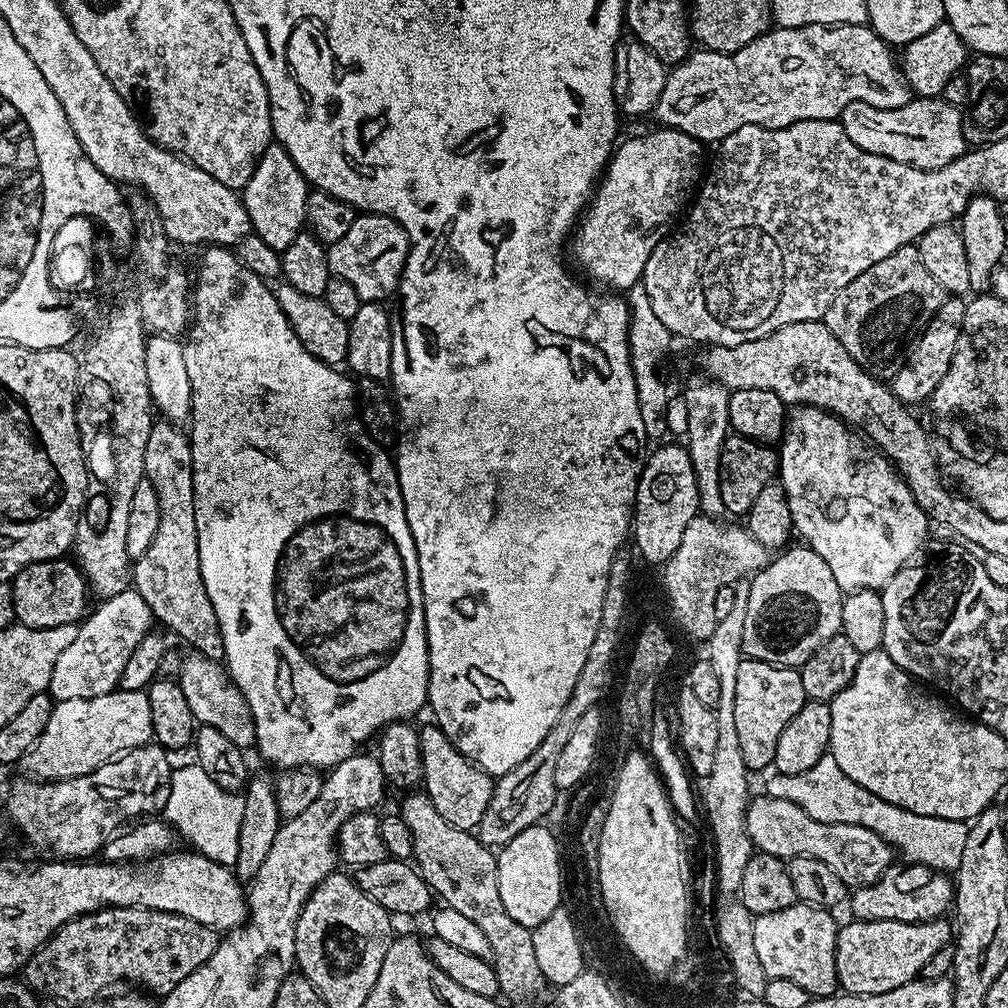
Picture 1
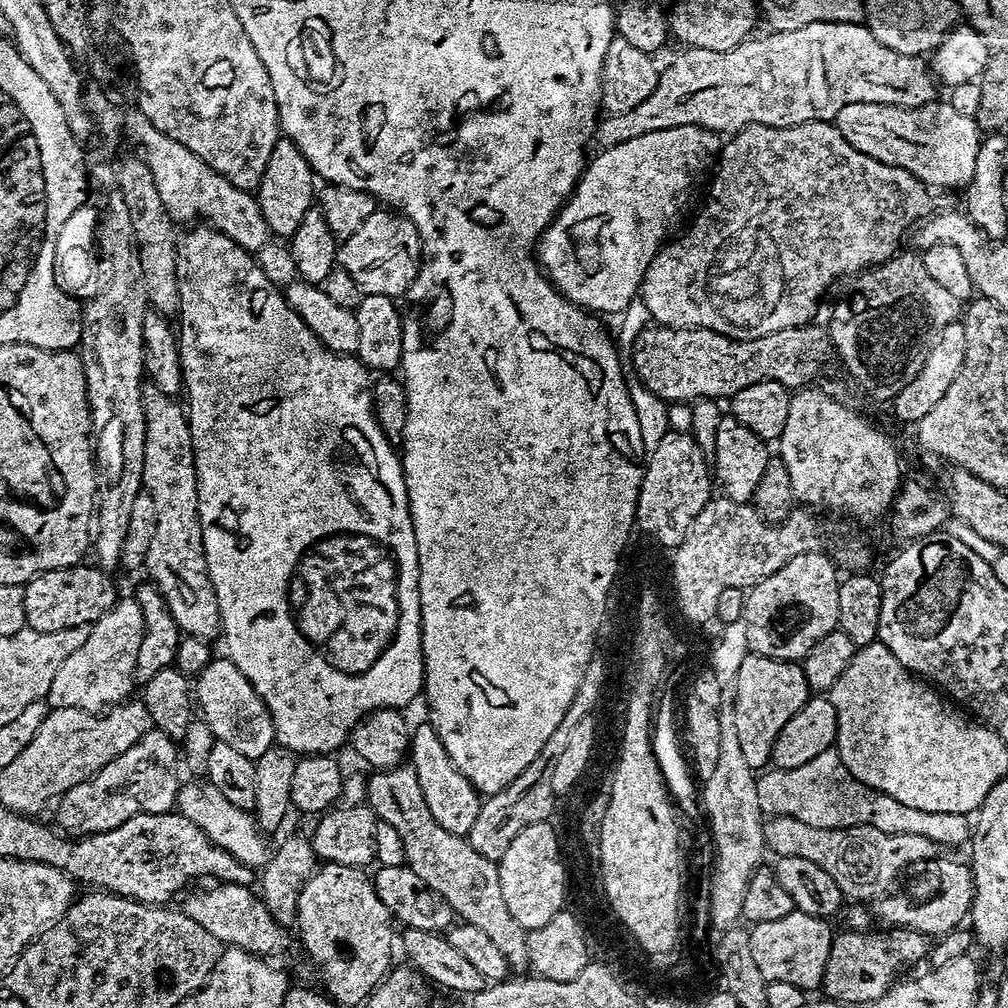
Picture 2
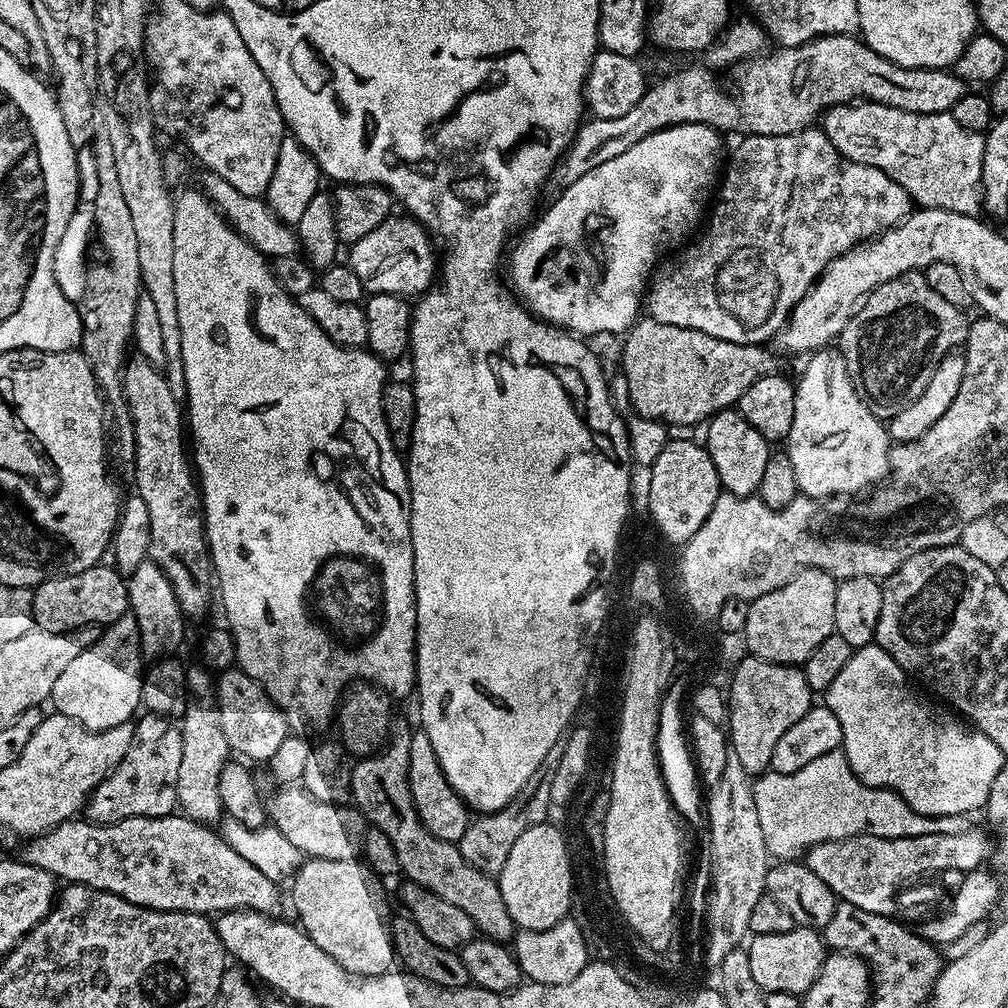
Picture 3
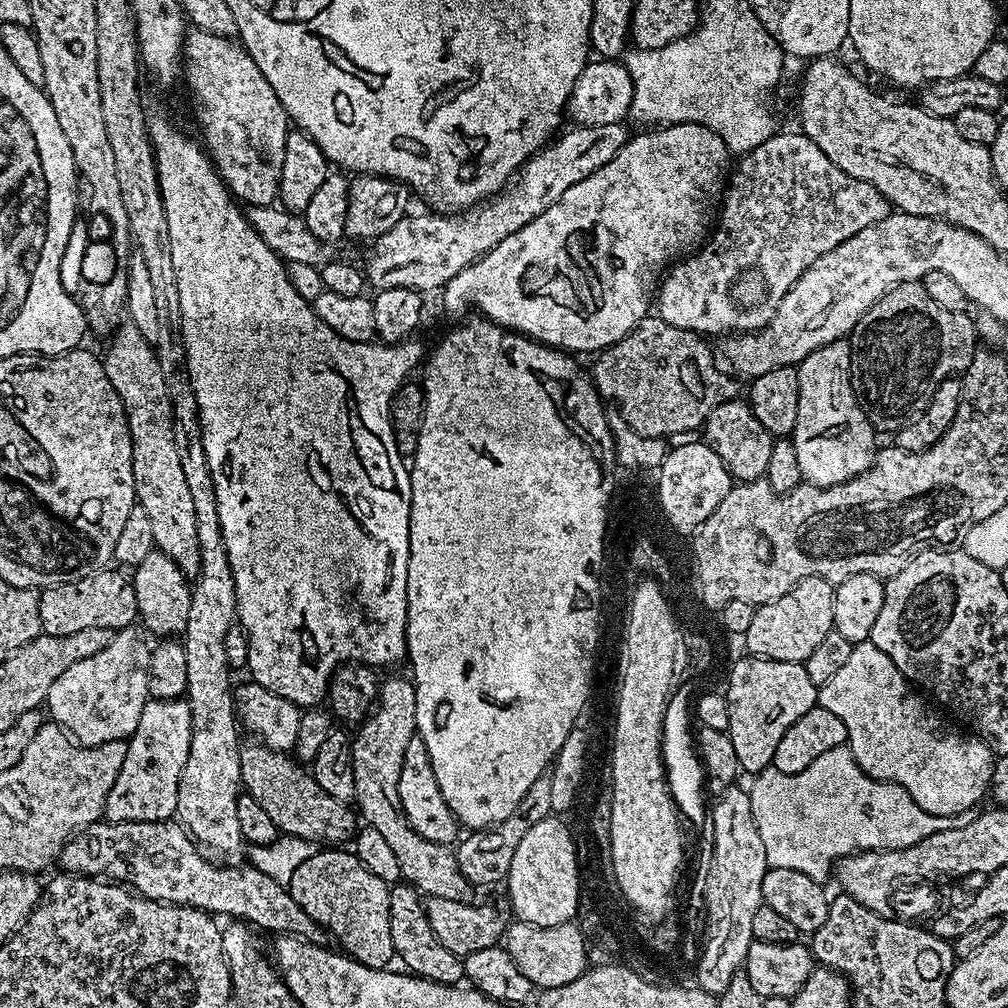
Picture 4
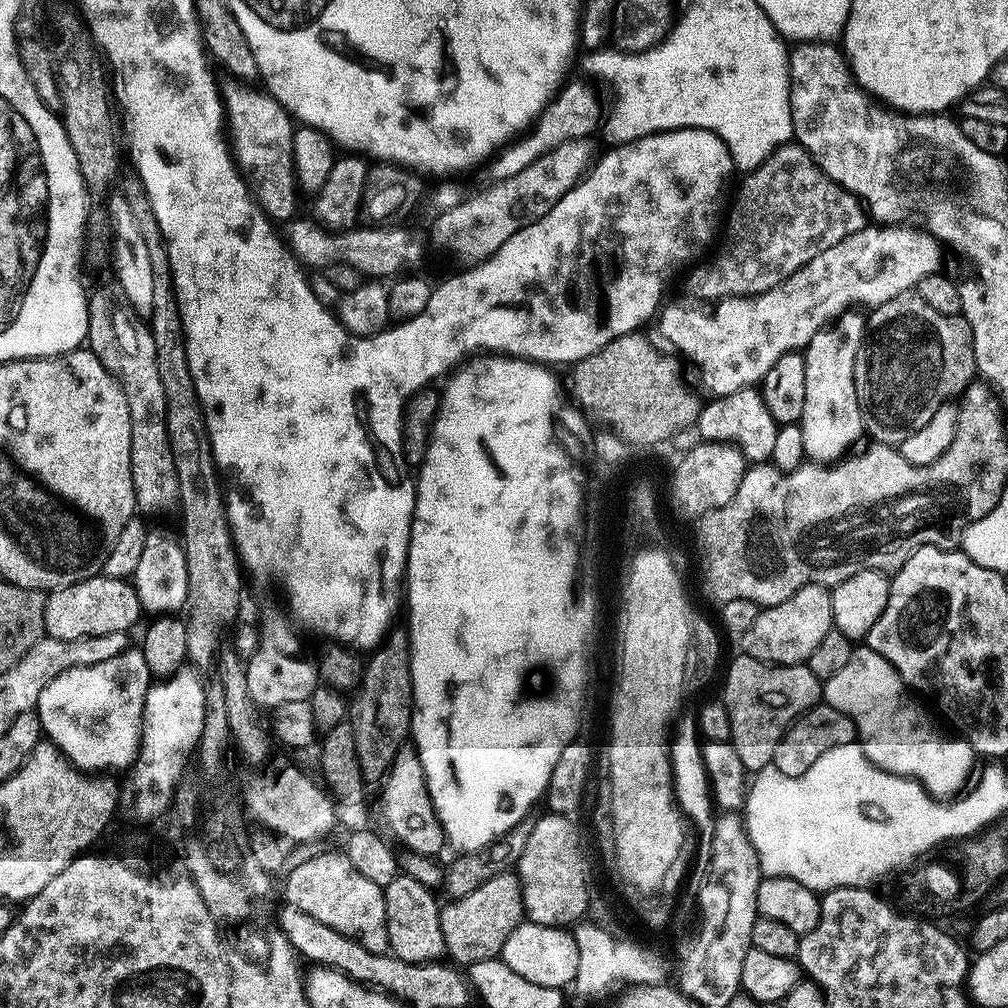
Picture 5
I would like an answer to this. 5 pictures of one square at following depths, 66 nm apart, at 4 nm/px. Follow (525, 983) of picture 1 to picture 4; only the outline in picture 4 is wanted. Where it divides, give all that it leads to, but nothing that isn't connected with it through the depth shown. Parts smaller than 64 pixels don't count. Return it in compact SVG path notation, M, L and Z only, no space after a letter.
M392 676L379 681L374 707L364 717L363 723L355 729L352 741L352 765L354 766L354 801L363 823L380 831L393 854L398 857L401 877L425 897L473 899L474 885L458 870L456 853L447 844L430 842L422 838L406 822L398 798L398 778L402 774L402 754L410 738L418 735L416 730L416 686L411 679Z

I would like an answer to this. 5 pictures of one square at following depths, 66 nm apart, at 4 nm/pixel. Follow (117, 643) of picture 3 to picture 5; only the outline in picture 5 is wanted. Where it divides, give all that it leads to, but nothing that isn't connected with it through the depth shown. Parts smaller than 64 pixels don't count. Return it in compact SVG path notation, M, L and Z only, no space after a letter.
M129 646L124 651L106 658L106 662L94 662L94 666L78 666L58 674L42 694L34 711L40 719L43 735L55 744L68 760L81 770L112 770L108 768L127 769L136 759L139 749L140 727L144 699L150 687L150 677L146 658L139 647Z

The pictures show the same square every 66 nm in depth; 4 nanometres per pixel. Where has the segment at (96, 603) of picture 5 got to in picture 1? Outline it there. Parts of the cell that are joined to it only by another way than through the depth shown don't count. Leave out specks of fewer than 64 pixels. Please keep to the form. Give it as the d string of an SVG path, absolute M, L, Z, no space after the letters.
M68 558L34 562L22 569L10 583L14 602L14 620L22 626L49 628L76 624L89 607L88 582L79 567Z

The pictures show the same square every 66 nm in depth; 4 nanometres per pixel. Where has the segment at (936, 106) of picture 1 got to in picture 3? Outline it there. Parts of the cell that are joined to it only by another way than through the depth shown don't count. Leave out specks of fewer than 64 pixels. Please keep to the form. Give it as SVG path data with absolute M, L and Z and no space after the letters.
M849 102L827 109L822 116L822 131L834 142L834 146L848 160L882 170L894 182L908 191L917 205L926 208L945 208L955 212L977 215L982 208L982 154L984 136L968 132L954 122L951 112L938 114L914 114L871 102Z

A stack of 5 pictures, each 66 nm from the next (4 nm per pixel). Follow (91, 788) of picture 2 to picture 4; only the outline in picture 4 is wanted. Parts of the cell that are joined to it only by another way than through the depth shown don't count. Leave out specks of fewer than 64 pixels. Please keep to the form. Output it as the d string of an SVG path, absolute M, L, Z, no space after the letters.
M185 699L153 700L144 704L138 725L127 741L126 762L106 794L103 819L109 824L158 822L176 816L178 782L190 752L191 714Z

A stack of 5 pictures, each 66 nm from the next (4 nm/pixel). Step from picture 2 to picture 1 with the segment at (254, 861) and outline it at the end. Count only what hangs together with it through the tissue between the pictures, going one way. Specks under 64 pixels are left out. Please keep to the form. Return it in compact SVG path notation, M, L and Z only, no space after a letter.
M196 762L172 773L170 798L166 798L163 819L172 825L172 831L181 841L189 840L200 855L219 864L235 865L238 858L238 838L242 830L243 795L227 792L214 782Z

